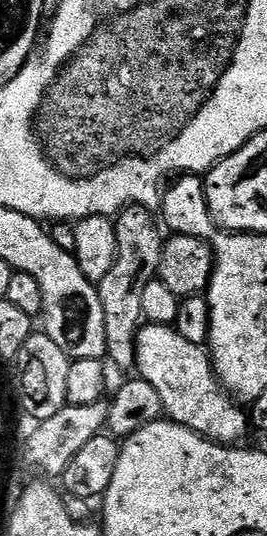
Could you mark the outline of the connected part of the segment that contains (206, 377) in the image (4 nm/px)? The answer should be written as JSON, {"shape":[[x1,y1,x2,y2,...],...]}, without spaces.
{"shape":[[147,323,140,326,139,332,135,334,134,370,138,378,149,381,149,385,153,385,157,397,161,399,163,415,171,422,185,425,196,431,198,435,224,445,238,444,242,440,239,438,249,431,248,412,233,402,231,396,224,391,219,380,215,378,215,368,211,365,208,352,198,343,185,341,185,337,181,337,181,333,176,331,174,326,165,323]]}

